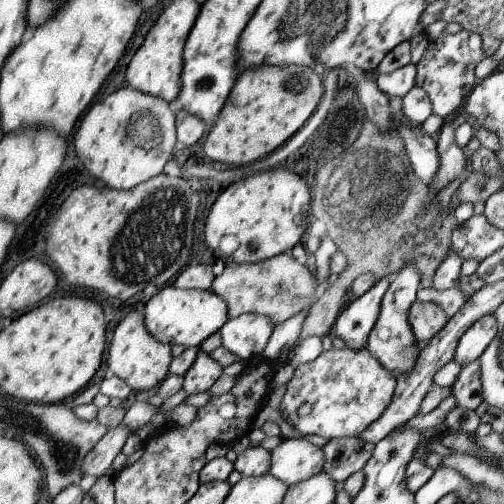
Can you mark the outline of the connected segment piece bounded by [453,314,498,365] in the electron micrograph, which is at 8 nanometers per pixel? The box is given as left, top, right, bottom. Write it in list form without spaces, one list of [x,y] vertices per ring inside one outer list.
[[[494,314],[481,316],[460,337],[453,361],[461,365],[474,362],[497,337],[497,332],[496,316]]]

